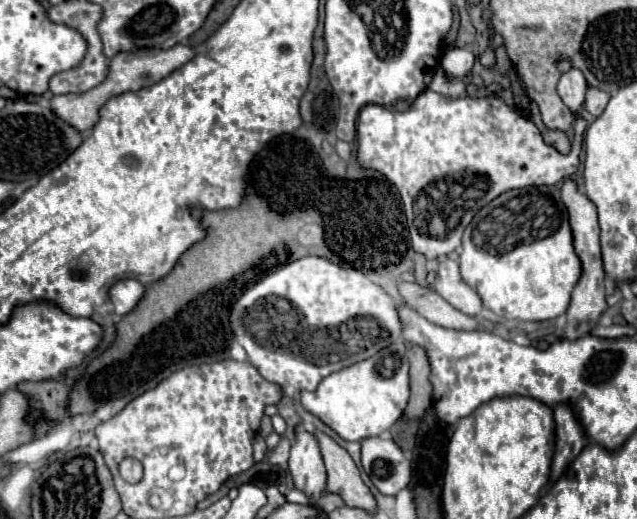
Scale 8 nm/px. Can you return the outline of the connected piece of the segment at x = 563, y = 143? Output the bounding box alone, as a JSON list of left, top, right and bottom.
[540,122,570,154]

